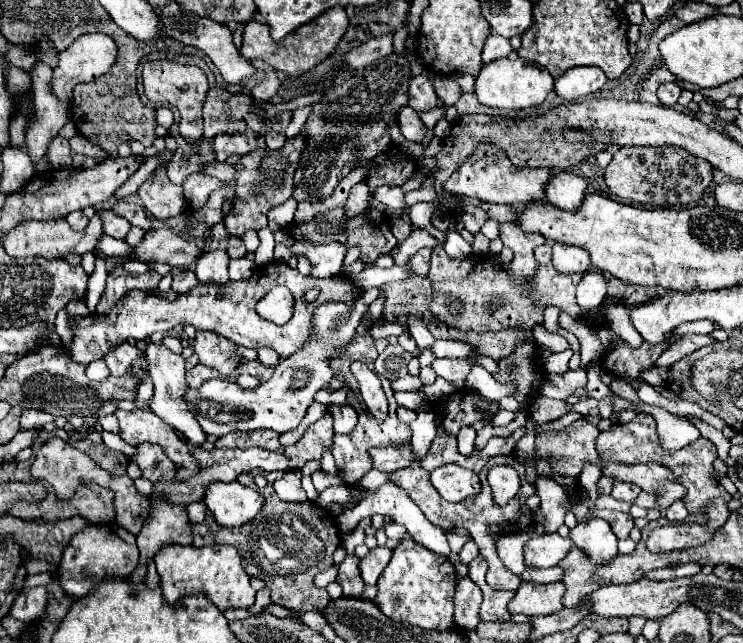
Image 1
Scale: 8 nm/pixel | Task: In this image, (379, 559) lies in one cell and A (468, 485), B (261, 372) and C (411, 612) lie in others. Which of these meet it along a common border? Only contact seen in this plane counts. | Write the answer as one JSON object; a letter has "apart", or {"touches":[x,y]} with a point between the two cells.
{"A":"apart","B":"apart","C":{"touches":[384,568]}}

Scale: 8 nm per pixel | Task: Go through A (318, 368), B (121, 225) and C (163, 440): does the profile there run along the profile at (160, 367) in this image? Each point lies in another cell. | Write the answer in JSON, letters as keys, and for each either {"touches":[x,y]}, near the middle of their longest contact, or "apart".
{"A":{"touches":[199,423]},"B":"apart","C":{"touches":[163,419]}}

